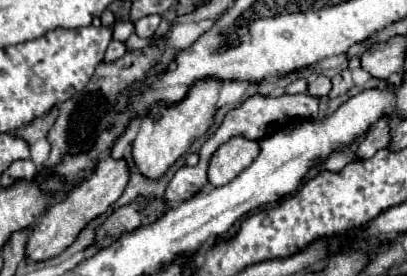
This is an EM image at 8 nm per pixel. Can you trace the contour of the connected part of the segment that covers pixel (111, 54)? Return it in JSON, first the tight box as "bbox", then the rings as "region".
{"bbox":[103,41,125,63],"region":[[[111,41],[111,45],[109,45],[109,47],[107,47],[107,51],[105,51],[105,59],[103,59],[103,61],[111,63],[111,61],[117,61],[117,59],[121,59],[123,55],[125,55],[125,43]]]}

